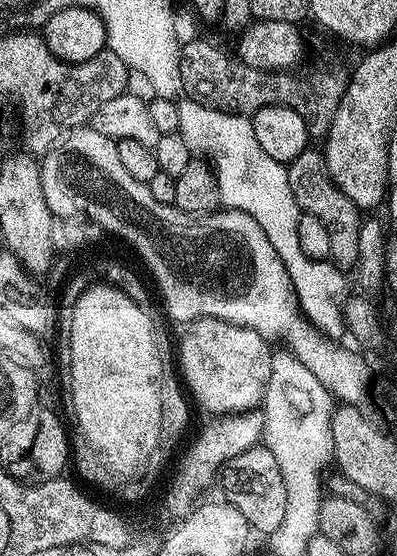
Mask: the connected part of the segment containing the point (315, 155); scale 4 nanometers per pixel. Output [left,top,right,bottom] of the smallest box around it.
[287,147,363,271]

